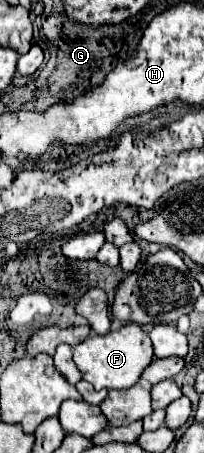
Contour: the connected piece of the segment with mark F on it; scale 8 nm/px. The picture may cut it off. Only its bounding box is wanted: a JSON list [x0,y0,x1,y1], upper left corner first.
[74,323,152,389]

